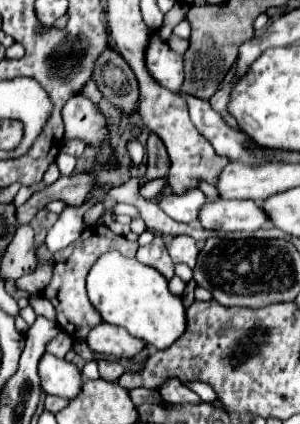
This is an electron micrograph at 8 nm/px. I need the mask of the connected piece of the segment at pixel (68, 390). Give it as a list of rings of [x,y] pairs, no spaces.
[[[45,353],[45,357],[41,357],[39,361],[39,377],[41,377],[41,389],[45,393],[69,401],[79,395],[83,385],[81,371],[73,363],[65,359],[57,359],[49,353]]]

